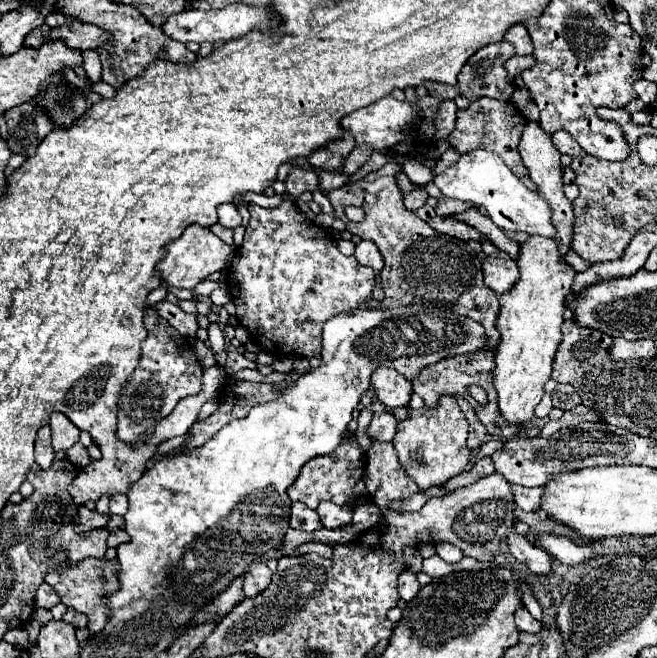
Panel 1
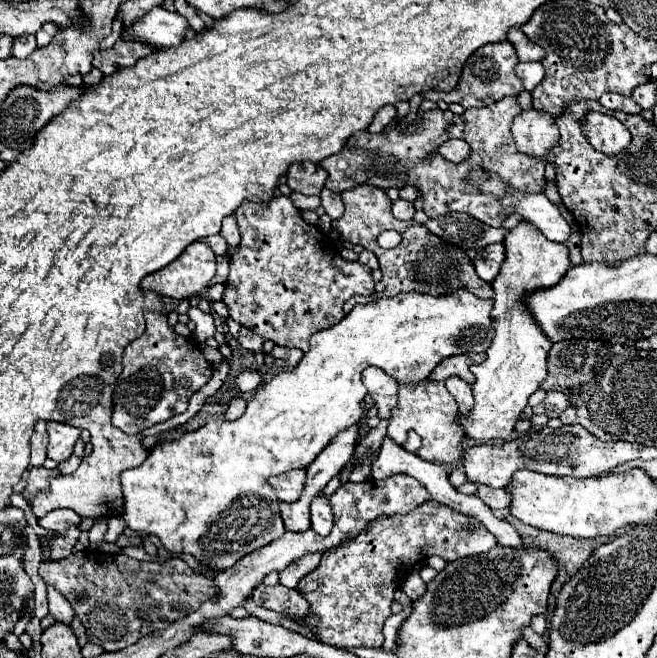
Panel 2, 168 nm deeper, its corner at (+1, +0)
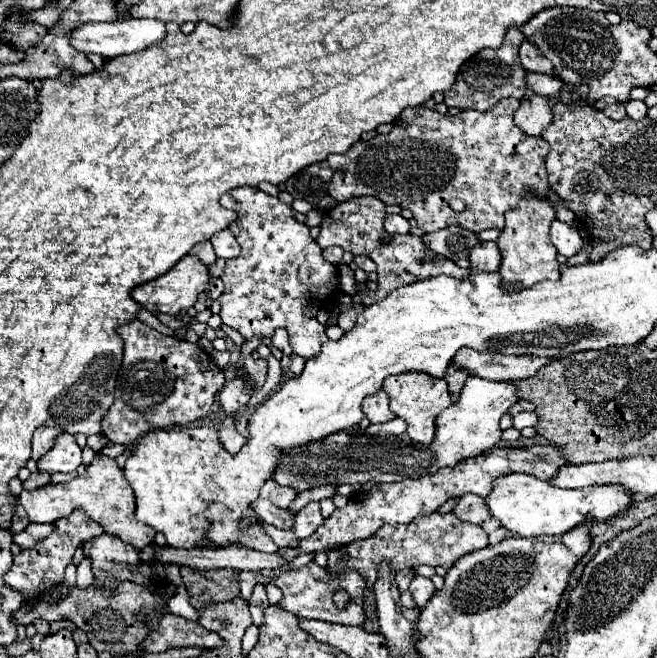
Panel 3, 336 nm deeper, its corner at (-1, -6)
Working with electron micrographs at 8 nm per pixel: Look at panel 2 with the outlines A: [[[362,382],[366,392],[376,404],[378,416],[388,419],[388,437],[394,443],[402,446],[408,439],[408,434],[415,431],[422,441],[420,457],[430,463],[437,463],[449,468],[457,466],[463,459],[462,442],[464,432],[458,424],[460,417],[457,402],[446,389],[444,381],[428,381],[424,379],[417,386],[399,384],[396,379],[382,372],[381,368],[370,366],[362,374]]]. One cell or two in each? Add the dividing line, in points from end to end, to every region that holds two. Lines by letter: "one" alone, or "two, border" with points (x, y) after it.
A: two, border (400, 384), (397, 393), (397, 404), (391, 410), (389, 420)

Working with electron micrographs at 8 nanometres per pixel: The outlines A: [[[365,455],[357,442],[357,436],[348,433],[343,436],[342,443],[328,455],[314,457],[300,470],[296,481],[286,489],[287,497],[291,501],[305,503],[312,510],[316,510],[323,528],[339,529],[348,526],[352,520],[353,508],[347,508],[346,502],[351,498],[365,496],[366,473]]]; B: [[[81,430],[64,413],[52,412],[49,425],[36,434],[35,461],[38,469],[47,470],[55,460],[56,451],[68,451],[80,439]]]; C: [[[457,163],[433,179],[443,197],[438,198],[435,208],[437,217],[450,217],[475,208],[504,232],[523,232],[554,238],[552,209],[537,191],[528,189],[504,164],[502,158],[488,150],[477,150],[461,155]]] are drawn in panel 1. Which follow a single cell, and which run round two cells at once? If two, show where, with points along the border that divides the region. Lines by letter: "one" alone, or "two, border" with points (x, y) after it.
A: two, border (345, 504), (340, 505), (330, 500), (322, 500), (315, 509)
B: two, border (49, 425), (50, 444), (55, 451)
C: two, border (443, 196), (466, 200), (482, 206), (488, 215)

